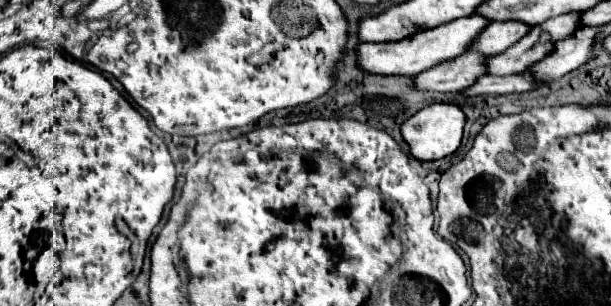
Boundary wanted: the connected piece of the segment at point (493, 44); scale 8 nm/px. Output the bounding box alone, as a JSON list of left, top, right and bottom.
[472,20,532,56]

